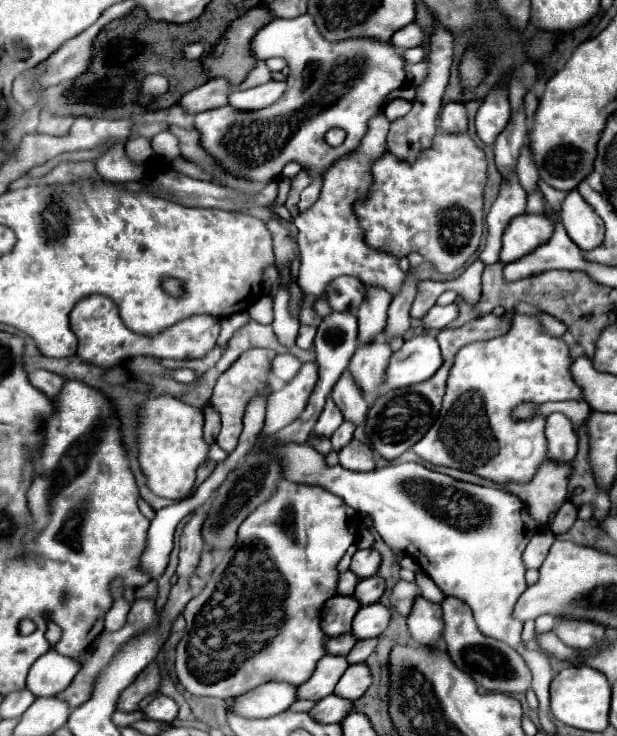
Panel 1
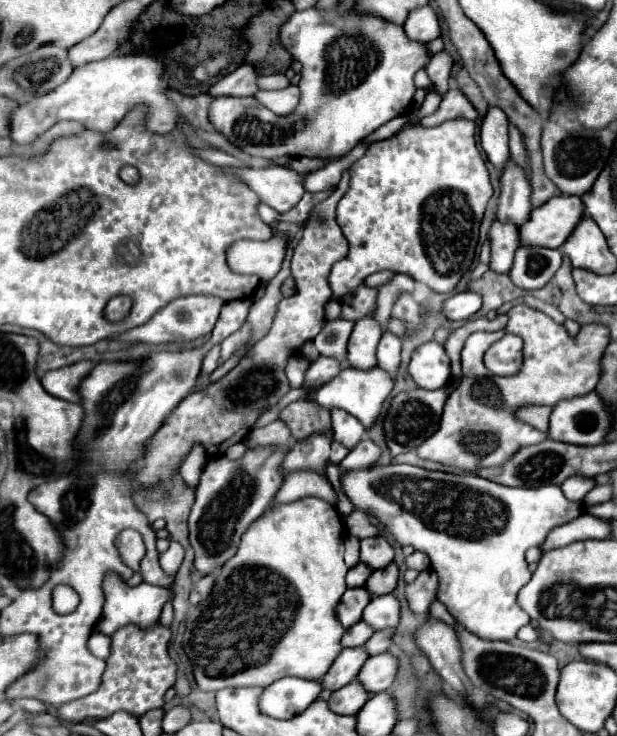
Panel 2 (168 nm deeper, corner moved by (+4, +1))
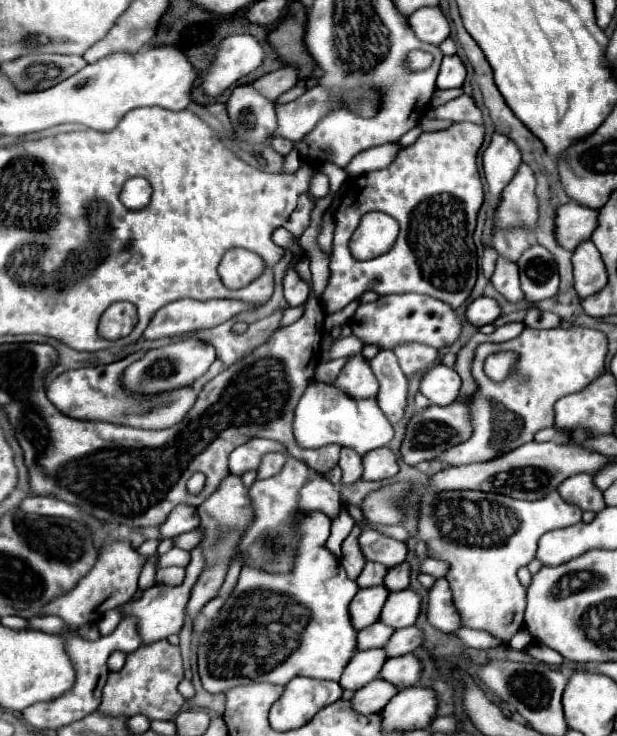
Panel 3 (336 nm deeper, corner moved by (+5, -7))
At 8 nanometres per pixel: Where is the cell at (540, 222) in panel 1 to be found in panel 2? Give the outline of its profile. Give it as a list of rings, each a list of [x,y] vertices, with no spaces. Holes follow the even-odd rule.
[[[554,196],[540,208],[532,208],[526,224],[518,228],[520,246],[560,248],[584,214],[578,196]]]

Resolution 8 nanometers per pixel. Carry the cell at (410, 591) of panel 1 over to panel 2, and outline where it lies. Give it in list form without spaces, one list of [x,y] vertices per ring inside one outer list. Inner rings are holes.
[[[432,568],[422,570],[414,582],[406,584],[406,600],[416,616],[430,614],[430,602],[436,598],[436,588],[438,576],[436,572],[432,572]]]

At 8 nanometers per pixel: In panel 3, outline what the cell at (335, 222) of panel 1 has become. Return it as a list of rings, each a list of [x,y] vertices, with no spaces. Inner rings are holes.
[[[403,344],[395,348],[395,356],[399,358],[399,366],[405,372],[405,376],[411,378],[413,374],[431,368],[437,362],[439,352],[435,348],[427,348],[421,344]]]

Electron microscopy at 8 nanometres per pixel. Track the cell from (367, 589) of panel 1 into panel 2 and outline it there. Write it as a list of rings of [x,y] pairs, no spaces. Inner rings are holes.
[[[388,564],[386,568],[372,572],[372,576],[366,580],[366,590],[374,596],[384,596],[394,590],[396,580],[398,580],[398,568],[396,564]]]

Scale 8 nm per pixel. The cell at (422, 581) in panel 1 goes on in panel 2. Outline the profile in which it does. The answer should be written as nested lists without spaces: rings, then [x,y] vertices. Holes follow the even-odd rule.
[[[434,600],[434,602],[432,602],[432,606],[430,606],[430,614],[432,614],[434,618],[440,618],[440,620],[444,620],[446,624],[454,626],[454,618],[450,616],[450,612],[444,608],[444,604],[442,604],[440,600]]]

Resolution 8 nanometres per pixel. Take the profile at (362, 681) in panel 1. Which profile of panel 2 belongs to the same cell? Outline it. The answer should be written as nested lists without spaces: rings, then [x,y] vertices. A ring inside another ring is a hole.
[[[390,652],[370,656],[364,662],[364,666],[360,668],[360,672],[356,676],[356,682],[362,684],[362,688],[370,696],[374,696],[378,692],[384,692],[392,684],[394,676],[396,676],[396,668],[398,668],[398,662]]]

